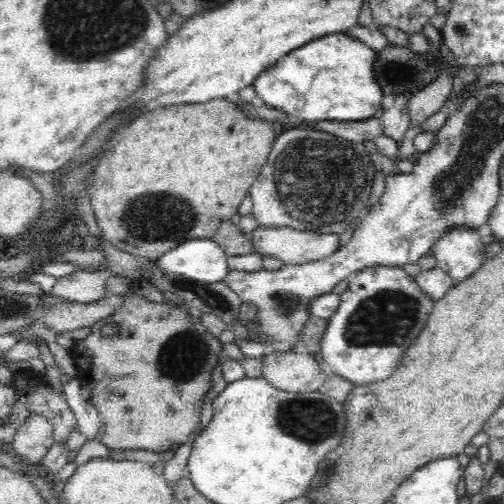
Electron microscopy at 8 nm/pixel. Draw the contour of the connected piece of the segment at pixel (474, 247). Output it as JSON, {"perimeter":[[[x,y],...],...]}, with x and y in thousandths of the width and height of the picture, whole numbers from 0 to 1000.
{"perimeter":[[[899,452],[855,494],[867,530],[885,538],[903,562],[911,562],[952,536],[964,516],[964,490],[948,460],[927,452]]]}

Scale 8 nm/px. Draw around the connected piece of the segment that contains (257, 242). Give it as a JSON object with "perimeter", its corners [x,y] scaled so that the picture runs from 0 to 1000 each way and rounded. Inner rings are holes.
{"perimeter":[[[512,448],[496,476],[504,502],[548,512],[567,528],[595,528],[651,512],[673,490],[673,468],[667,464],[631,464],[563,448]]]}

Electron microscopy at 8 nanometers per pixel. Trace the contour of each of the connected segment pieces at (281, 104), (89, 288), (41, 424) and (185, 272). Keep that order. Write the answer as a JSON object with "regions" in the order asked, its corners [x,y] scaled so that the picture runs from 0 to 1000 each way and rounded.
{"regions":[[[[663,65],[629,75],[565,107],[544,129],[516,145],[512,155],[506,155],[502,169],[510,183],[508,200],[562,218],[571,230],[595,234],[601,242],[627,242],[627,238],[714,242],[752,232],[764,212],[758,212],[762,187],[742,155],[746,113],[744,99],[687,65]]],[[[149,538],[115,554],[99,583],[147,601],[175,603],[208,589],[212,546],[198,538]]],[[[56,821],[52,835],[36,845],[22,879],[34,909],[46,911],[54,921],[77,925],[109,879],[105,841],[85,821]]],[[[389,472],[359,482],[327,500],[312,520],[329,536],[329,542],[357,544],[375,556],[409,563],[444,558],[454,540],[450,504],[421,472]]]]}

